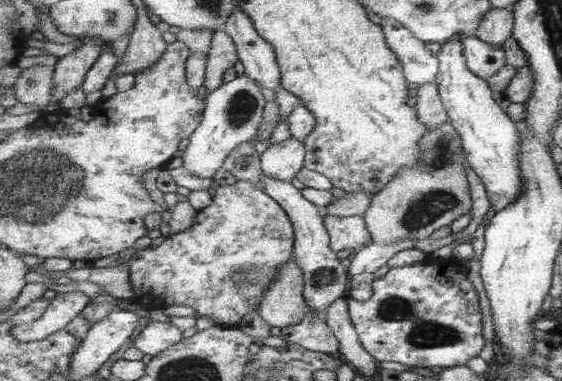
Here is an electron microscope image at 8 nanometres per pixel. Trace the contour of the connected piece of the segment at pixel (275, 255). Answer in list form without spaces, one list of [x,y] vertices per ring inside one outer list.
[[[237,180],[234,185],[216,185],[213,189],[214,200],[209,207],[205,210],[201,210],[197,217],[197,223],[191,229],[182,231],[178,234],[171,234],[169,237],[155,247],[147,247],[137,250],[135,253],[130,253],[128,256],[130,260],[129,273],[130,283],[133,286],[133,301],[138,303],[139,307],[145,309],[164,309],[165,307],[173,307],[173,305],[185,305],[192,307],[196,311],[196,317],[205,317],[206,315],[214,320],[214,323],[221,327],[238,327],[238,323],[242,321],[246,315],[249,315],[252,311],[260,311],[260,305],[263,301],[263,295],[267,293],[271,282],[275,280],[277,272],[287,263],[292,257],[294,257],[294,243],[295,243],[295,232],[294,225],[291,222],[289,215],[284,211],[281,204],[275,198],[267,195],[263,189],[255,187],[250,182]]]

